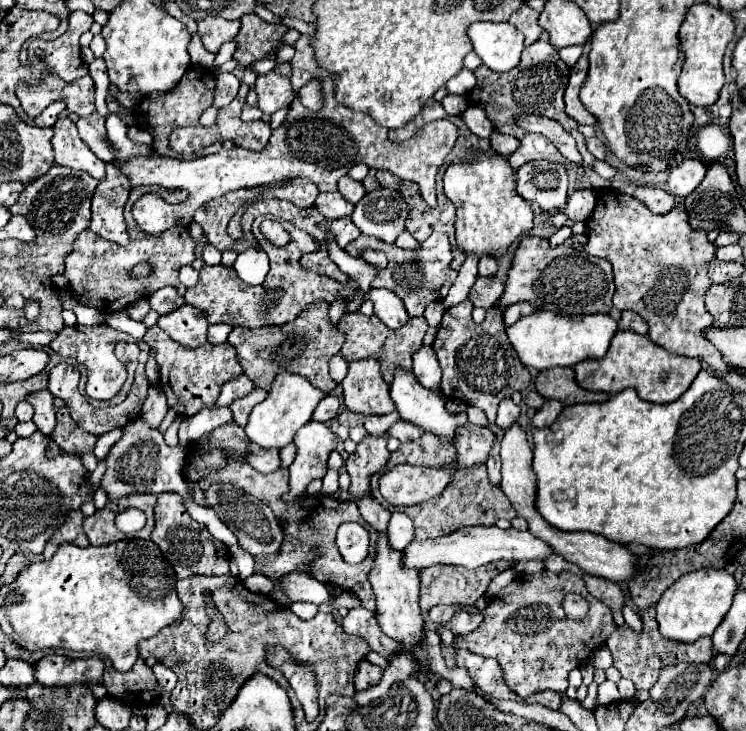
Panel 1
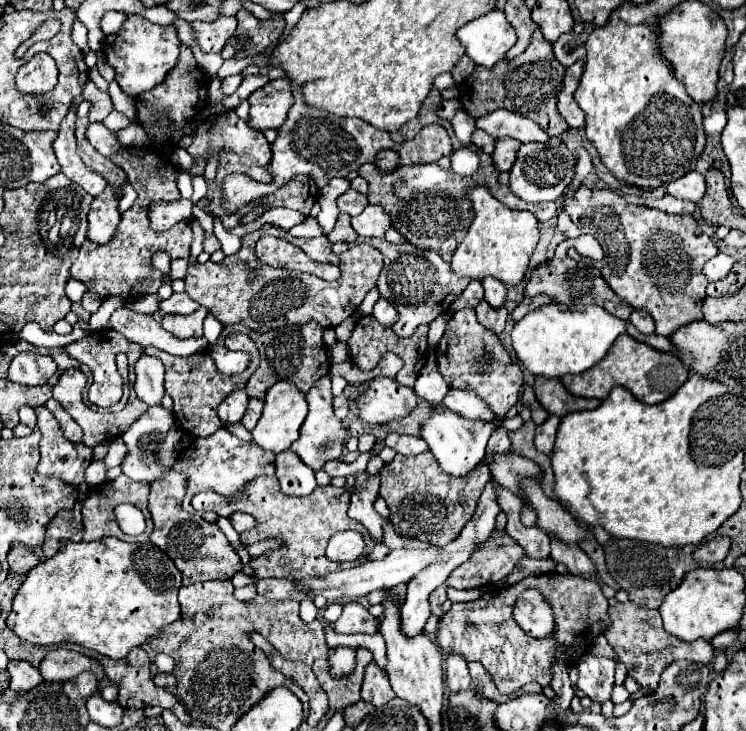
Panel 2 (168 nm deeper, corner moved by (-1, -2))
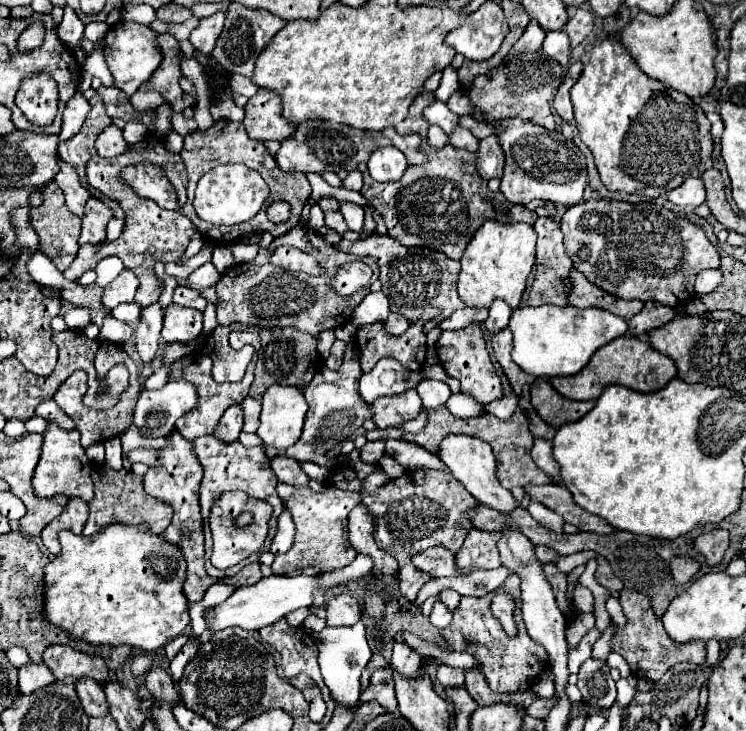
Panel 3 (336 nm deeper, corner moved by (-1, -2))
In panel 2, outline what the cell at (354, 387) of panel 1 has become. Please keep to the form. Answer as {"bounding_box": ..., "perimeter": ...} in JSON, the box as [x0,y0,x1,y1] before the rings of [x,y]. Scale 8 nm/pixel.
{"bounding_box":[357,377,415,423],"perimeter":[[[375,377],[367,381],[367,389],[357,397],[359,417],[367,423],[389,423],[403,419],[415,409],[415,405],[415,391],[391,377]]]}

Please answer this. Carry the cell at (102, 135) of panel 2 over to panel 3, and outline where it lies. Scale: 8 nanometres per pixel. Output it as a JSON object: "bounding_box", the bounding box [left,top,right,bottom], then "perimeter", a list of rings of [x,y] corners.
{"bounding_box":[95,125,129,159],"perimeter":[[[109,125],[109,127],[97,137],[95,147],[97,147],[97,153],[99,153],[101,157],[109,157],[109,159],[111,159],[111,157],[117,157],[117,155],[121,155],[121,153],[125,153],[125,151],[129,149],[127,141],[123,139],[121,129],[115,127],[115,125]]]}

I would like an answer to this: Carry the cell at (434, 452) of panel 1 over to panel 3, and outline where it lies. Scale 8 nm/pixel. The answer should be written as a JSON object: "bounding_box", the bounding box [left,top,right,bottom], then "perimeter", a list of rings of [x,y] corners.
{"bounding_box":[361,469,477,601],"perimeter":[[[411,469],[401,479],[393,479],[379,487],[375,493],[361,493],[361,505],[375,519],[375,543],[397,557],[401,595],[407,601],[415,601],[423,583],[431,579],[429,573],[417,571],[411,557],[435,545],[445,545],[451,551],[459,551],[465,535],[473,527],[465,519],[465,511],[477,505],[477,499],[465,491],[465,487],[449,473],[433,469]]]}

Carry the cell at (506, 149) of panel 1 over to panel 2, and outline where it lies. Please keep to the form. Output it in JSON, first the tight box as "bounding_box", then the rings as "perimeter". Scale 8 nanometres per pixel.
{"bounding_box":[473,129,495,153],"perimeter":[[[477,129],[475,133],[473,133],[473,143],[479,147],[479,149],[483,149],[485,153],[493,153],[495,151],[495,137],[491,137],[487,131],[483,131],[483,129]]]}

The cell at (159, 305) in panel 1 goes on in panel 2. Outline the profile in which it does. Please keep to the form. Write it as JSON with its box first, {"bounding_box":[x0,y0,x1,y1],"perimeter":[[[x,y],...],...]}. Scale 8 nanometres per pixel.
{"bounding_box":[159,293,199,315],"perimeter":[[[173,293],[167,301],[159,303],[159,309],[163,315],[169,313],[179,313],[179,315],[189,315],[199,307],[199,303],[195,303],[187,293]]]}

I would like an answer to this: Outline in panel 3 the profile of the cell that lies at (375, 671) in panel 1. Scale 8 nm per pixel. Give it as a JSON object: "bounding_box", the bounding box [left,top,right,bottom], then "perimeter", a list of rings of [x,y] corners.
{"bounding_box":[361,669,397,713],"perimeter":[[[377,669],[371,677],[369,687],[361,693],[361,701],[377,701],[381,703],[389,713],[397,709],[397,699],[395,699],[395,681],[391,669]]]}

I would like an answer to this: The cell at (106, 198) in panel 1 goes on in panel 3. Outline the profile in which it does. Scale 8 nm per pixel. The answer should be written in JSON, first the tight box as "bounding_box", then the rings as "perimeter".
{"bounding_box":[79,197,113,245],"perimeter":[[[91,197],[89,203],[85,205],[85,217],[83,217],[83,231],[79,237],[79,245],[83,243],[91,243],[97,245],[105,239],[105,231],[107,231],[107,223],[113,217],[113,211],[101,201]]]}

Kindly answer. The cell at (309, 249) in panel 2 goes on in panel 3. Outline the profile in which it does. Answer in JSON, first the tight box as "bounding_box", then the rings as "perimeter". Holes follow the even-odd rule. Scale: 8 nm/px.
{"bounding_box":[217,227,379,337],"perimeter":[[[293,227],[283,237],[277,237],[267,249],[261,249],[253,261],[235,265],[219,279],[217,295],[221,299],[221,305],[217,307],[217,321],[219,321],[219,325],[229,325],[233,321],[239,321],[245,325],[267,327],[267,329],[269,327],[295,327],[313,337],[317,337],[321,331],[337,329],[341,323],[347,323],[353,309],[370,292],[369,287],[363,287],[361,291],[349,295],[349,299],[341,299],[339,295],[333,295],[333,291],[329,291],[333,271],[337,271],[339,265],[357,261],[357,259],[371,267],[373,275],[370,284],[372,284],[379,278],[379,267],[377,267],[377,263],[373,263],[373,259],[341,253],[333,245],[327,245],[321,239],[321,235],[315,233],[311,227]],[[281,239],[295,239],[297,243],[307,243],[307,247],[303,251],[311,253],[317,259],[317,263],[325,269],[325,273],[319,277],[311,277],[307,273],[291,273],[291,271],[283,271],[283,269],[271,265],[271,261],[269,261],[271,251],[281,245],[291,243],[291,241],[281,241]]]}

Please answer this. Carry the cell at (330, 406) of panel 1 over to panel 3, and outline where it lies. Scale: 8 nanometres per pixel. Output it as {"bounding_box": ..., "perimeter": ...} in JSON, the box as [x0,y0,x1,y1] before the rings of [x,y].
{"bounding_box":[359,359,423,403],"perimeter":[[[381,359],[371,373],[359,379],[359,393],[367,403],[383,395],[399,395],[407,389],[415,389],[423,381],[423,371],[407,371],[395,359]]]}

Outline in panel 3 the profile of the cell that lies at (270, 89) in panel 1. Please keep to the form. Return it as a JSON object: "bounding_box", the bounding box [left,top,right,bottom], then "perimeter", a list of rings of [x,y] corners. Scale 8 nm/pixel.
{"bounding_box":[243,91,295,141],"perimeter":[[[259,91],[249,99],[249,103],[245,105],[243,125],[249,139],[255,141],[283,141],[295,133],[295,127],[281,119],[279,99],[277,95],[273,95],[273,91]]]}

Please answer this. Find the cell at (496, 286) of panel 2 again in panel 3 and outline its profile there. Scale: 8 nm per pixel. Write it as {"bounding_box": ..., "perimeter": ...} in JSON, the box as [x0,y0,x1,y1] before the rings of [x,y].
{"bounding_box":[485,299,513,333],"perimeter":[[[501,299],[493,301],[493,305],[491,305],[491,309],[489,309],[489,319],[485,321],[487,331],[489,331],[489,333],[499,333],[499,331],[503,331],[503,329],[507,327],[507,323],[509,323],[511,311],[513,311],[513,309],[511,309],[505,301],[501,301]]]}

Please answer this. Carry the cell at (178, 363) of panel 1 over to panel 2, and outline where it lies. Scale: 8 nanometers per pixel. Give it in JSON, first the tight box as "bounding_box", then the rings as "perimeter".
{"bounding_box":[145,333,259,437],"perimeter":[[[237,333],[229,335],[227,337],[227,347],[233,349],[233,351],[249,353],[251,363],[249,363],[249,367],[243,373],[231,375],[231,377],[223,377],[217,371],[215,361],[211,359],[211,355],[207,351],[195,353],[191,357],[175,357],[175,355],[169,355],[165,351],[159,351],[155,347],[145,347],[145,353],[159,357],[163,361],[163,365],[165,365],[165,391],[173,397],[173,409],[175,409],[173,413],[175,413],[177,425],[183,431],[189,431],[195,437],[211,435],[213,431],[217,431],[221,427],[221,419],[217,415],[217,407],[219,407],[221,399],[225,399],[225,395],[229,395],[231,391],[243,389],[247,385],[249,377],[253,375],[253,371],[257,369],[257,363],[259,363],[257,347],[255,347],[255,343],[247,335],[237,335]]]}

